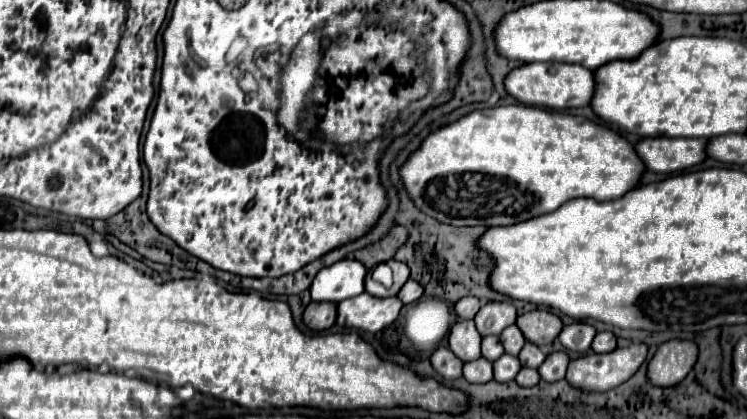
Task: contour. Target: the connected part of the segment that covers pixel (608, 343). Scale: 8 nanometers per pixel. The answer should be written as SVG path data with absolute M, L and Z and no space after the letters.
M603 331L603 333L597 333L595 339L593 339L593 345L591 349L595 353L609 353L617 347L617 337L611 333L611 331Z

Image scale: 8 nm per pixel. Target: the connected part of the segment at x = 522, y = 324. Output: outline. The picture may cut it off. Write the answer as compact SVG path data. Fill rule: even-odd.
M533 309L525 315L521 315L517 319L517 323L519 323L519 329L523 331L525 339L535 345L551 345L553 339L563 329L563 321L545 309ZM531 313L537 313L537 315L531 315Z

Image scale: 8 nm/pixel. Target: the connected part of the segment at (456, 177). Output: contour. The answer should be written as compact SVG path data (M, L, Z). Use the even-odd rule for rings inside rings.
M505 105L473 111L453 125L431 133L419 151L403 165L401 177L415 205L433 219L463 227L485 225L505 227L547 215L569 199L591 197L595 201L619 199L637 187L645 173L635 147L617 131L567 113L547 111L529 105Z

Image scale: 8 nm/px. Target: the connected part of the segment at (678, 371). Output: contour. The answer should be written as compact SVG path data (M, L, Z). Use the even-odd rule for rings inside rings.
M671 339L659 345L649 363L649 379L657 387L677 385L687 377L699 357L699 347L687 339Z

